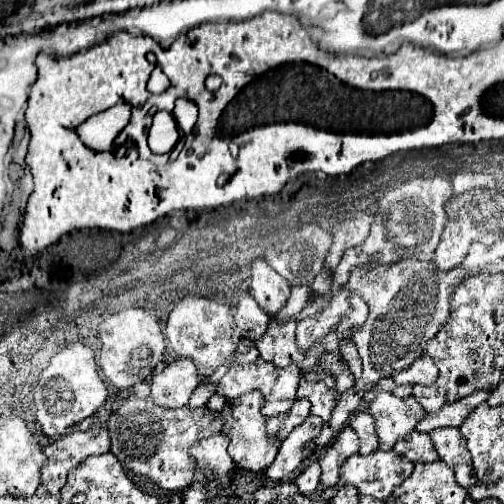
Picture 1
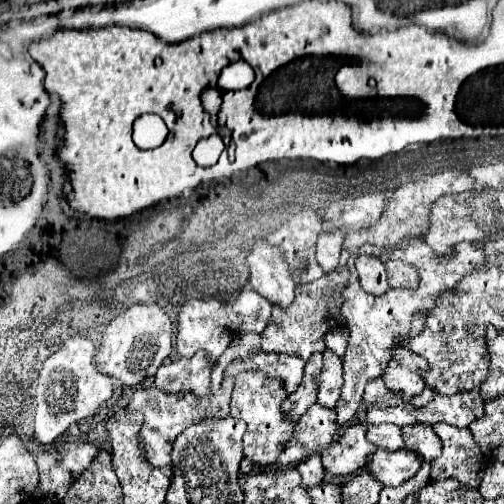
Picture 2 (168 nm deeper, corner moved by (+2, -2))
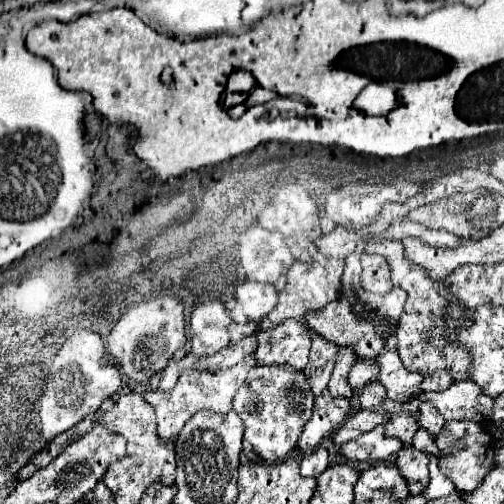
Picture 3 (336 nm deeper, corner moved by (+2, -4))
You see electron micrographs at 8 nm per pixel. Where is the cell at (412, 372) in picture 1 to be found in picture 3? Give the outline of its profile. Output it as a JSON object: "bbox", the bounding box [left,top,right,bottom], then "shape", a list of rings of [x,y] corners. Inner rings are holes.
{"bbox":[377,340,421,402],"shape":[[[395,340],[385,344],[385,352],[377,356],[379,362],[379,382],[387,388],[387,396],[397,402],[409,402],[421,394],[421,374],[405,370],[401,358],[395,350]]]}

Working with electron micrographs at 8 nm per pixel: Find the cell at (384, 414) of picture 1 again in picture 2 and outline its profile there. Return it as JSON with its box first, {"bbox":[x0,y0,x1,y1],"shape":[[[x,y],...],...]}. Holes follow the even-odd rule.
{"bbox":[411,386,437,406],"shape":[[[425,386],[425,390],[423,390],[421,394],[417,394],[417,396],[411,398],[411,404],[413,404],[413,406],[425,406],[425,404],[431,402],[431,398],[435,398],[435,394],[437,394],[437,392],[435,392],[433,388]]]}

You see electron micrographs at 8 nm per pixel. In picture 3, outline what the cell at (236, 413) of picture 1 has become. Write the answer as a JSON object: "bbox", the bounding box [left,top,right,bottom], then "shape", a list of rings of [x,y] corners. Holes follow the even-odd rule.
{"bbox":[233,366,313,462],"shape":[[[255,366],[249,370],[247,380],[239,388],[239,392],[233,398],[233,410],[239,414],[239,418],[245,424],[245,440],[253,446],[253,452],[261,456],[265,462],[281,462],[287,458],[287,454],[295,448],[295,442],[299,440],[299,434],[303,432],[303,426],[307,418],[311,418],[313,412],[313,394],[307,390],[307,380],[303,378],[303,372],[287,370],[285,366]]]}

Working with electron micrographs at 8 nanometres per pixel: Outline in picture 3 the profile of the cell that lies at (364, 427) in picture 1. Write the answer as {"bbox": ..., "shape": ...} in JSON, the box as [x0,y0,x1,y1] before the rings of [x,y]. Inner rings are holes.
{"bbox":[385,414,419,446],"shape":[[[397,414],[391,418],[391,422],[387,422],[385,436],[397,438],[409,446],[413,442],[413,436],[417,430],[419,430],[419,426],[415,426],[415,414]]]}

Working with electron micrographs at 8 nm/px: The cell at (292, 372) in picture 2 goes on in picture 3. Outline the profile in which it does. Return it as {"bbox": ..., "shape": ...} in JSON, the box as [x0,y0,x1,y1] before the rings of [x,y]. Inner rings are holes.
{"bbox":[253,322,311,370],"shape":[[[285,322],[275,330],[257,332],[257,350],[253,356],[259,364],[267,366],[289,366],[303,370],[311,348],[309,328],[299,322]]]}

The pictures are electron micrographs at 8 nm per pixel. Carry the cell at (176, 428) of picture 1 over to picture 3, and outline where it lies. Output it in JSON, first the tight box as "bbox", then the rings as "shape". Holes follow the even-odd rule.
{"bbox":[143,356,255,444],"shape":[[[247,356],[243,358],[237,366],[223,370],[223,374],[209,374],[209,372],[195,372],[195,370],[187,370],[181,374],[181,378],[177,380],[173,390],[155,390],[155,392],[147,392],[143,398],[153,406],[155,416],[157,416],[157,434],[159,438],[163,438],[165,444],[175,442],[179,436],[179,430],[183,428],[183,424],[197,414],[199,410],[207,410],[207,412],[215,412],[215,414],[227,414],[231,410],[233,404],[233,396],[239,390],[239,386],[245,382],[247,372],[255,366],[255,358]]]}

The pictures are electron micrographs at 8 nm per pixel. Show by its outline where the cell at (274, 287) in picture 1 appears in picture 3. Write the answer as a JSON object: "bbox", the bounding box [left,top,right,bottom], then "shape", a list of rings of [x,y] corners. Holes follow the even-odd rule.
{"bbox":[239,226,293,290],"shape":[[[261,226],[247,228],[239,238],[239,258],[249,280],[267,282],[283,290],[293,256],[279,232],[269,232]]]}

